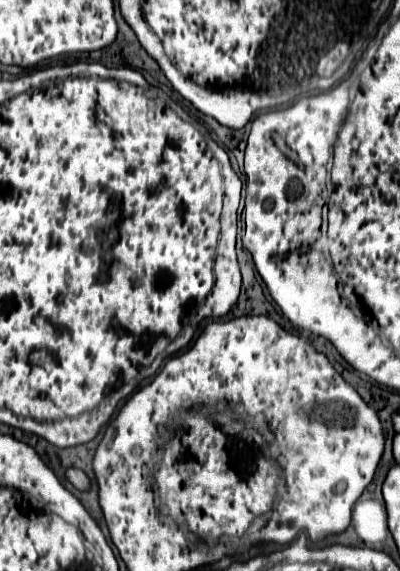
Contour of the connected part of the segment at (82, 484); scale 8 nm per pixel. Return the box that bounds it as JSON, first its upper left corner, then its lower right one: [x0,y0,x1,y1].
[67,469,91,491]

